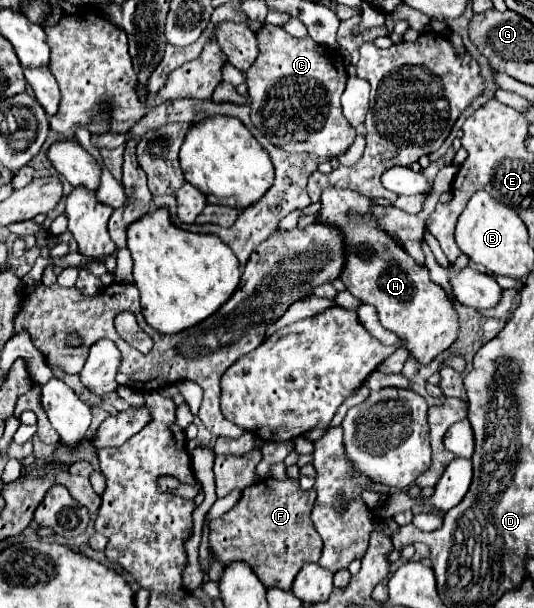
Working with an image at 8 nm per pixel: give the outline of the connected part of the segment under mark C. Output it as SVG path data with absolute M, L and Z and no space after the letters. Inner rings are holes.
M266 24L258 32L258 48L258 60L246 72L254 126L272 144L288 152L306 152L322 158L342 156L356 140L356 128L344 120L340 106L348 78L342 52L316 44L312 38L294 38L274 24Z

